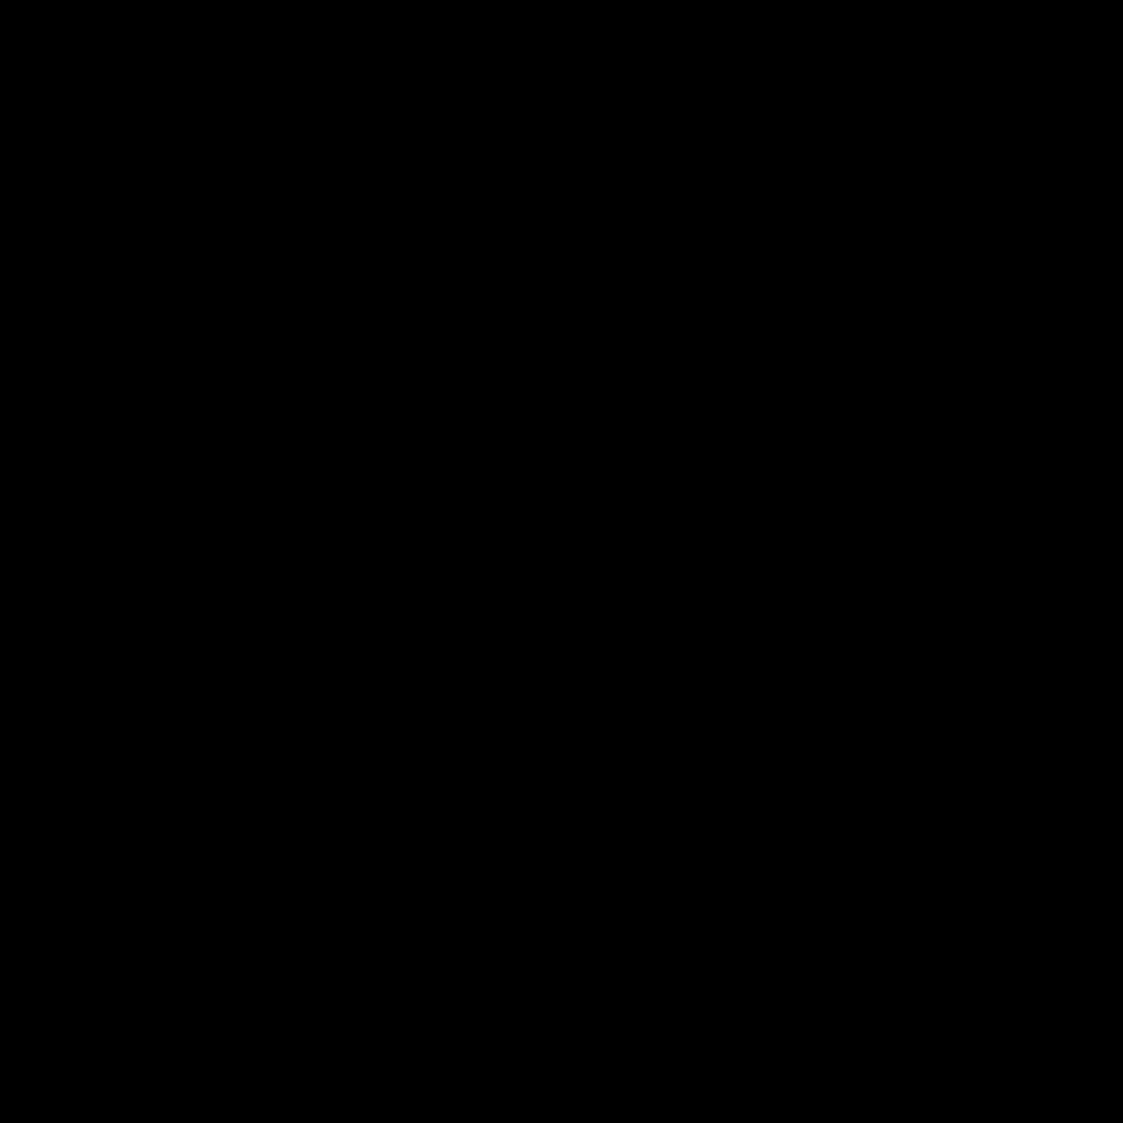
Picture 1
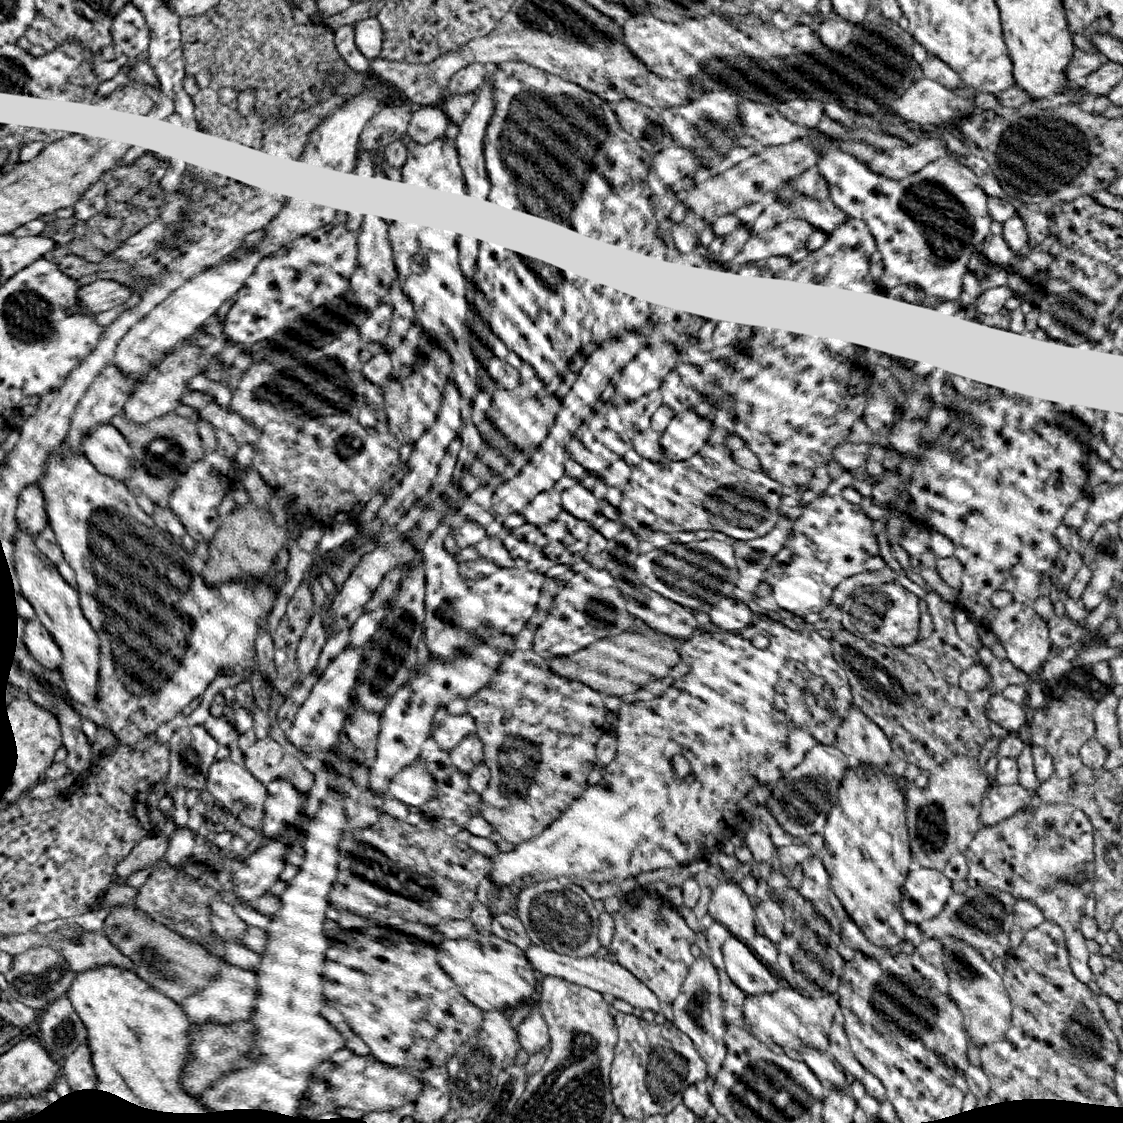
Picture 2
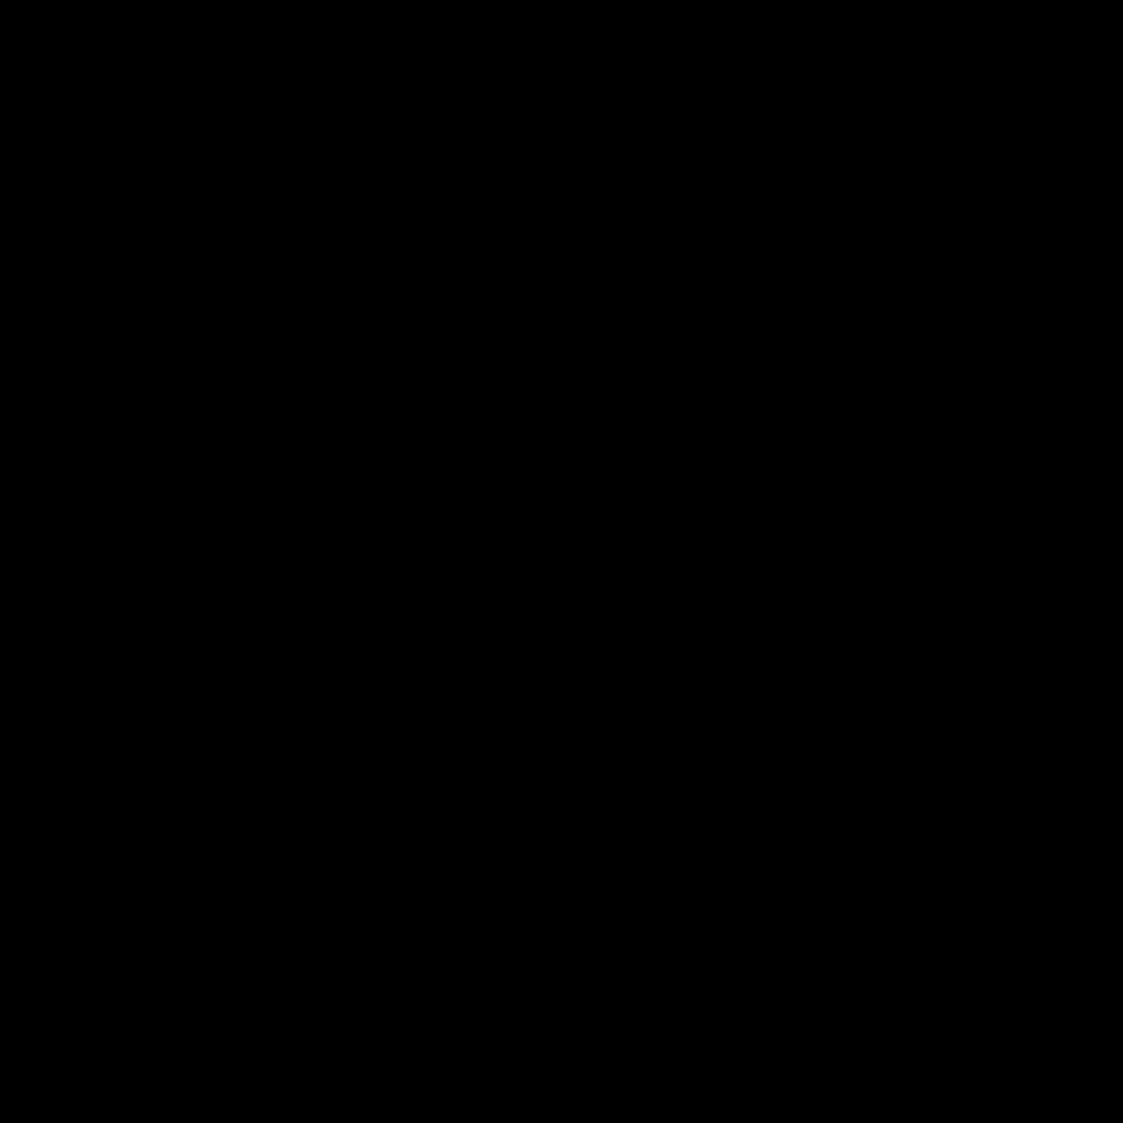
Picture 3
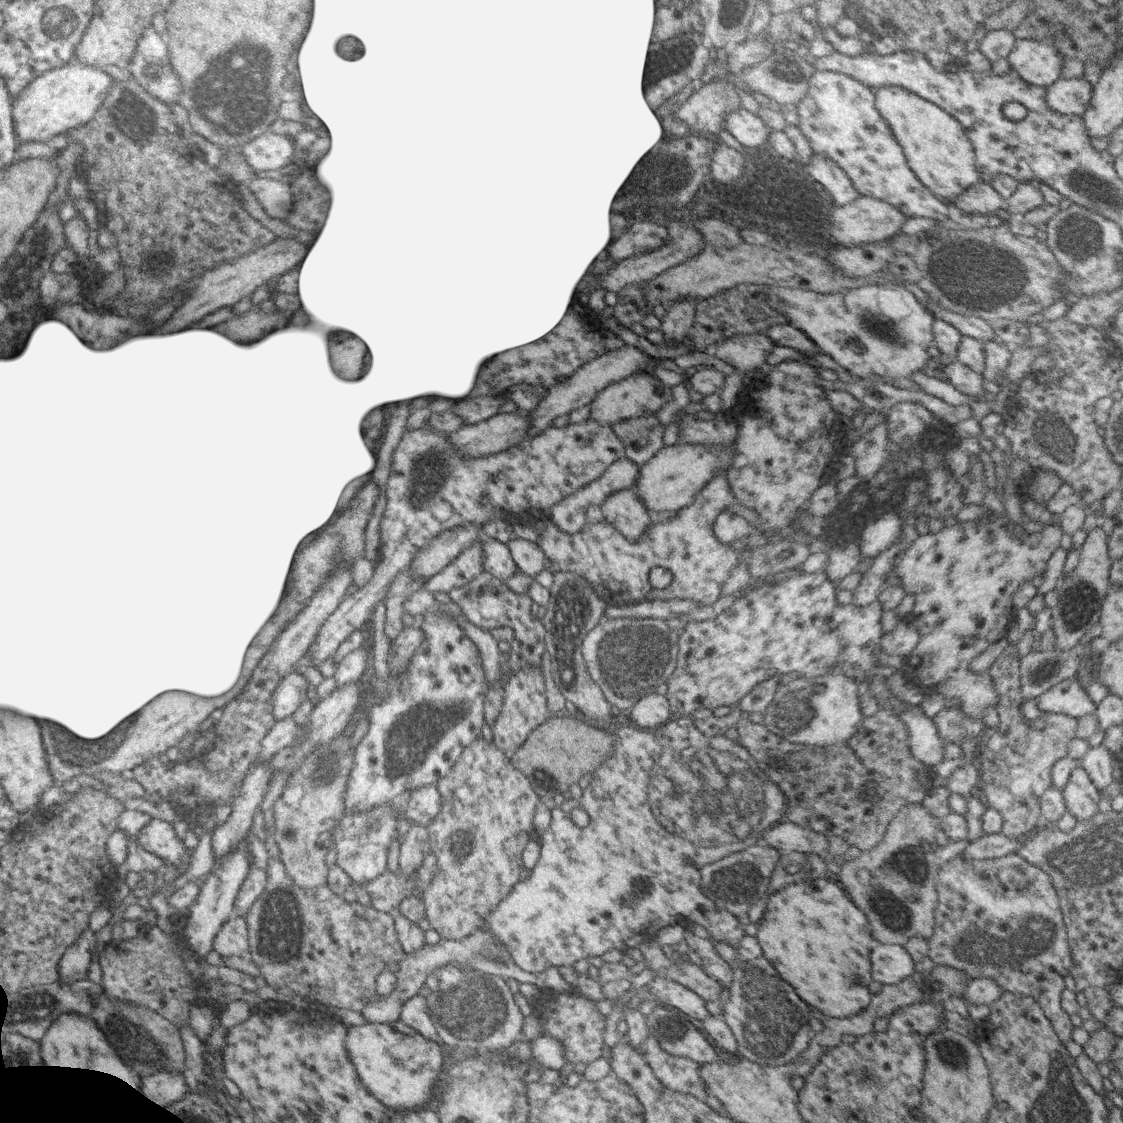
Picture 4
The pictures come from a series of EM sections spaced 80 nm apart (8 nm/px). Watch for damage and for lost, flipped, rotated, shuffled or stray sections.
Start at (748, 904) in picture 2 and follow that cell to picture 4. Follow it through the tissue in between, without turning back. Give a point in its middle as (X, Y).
(669, 993)

